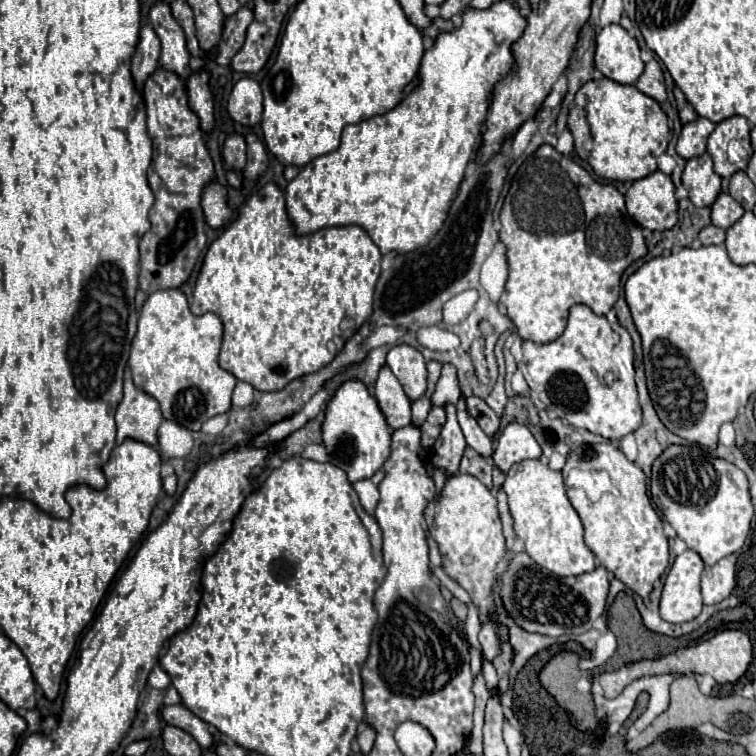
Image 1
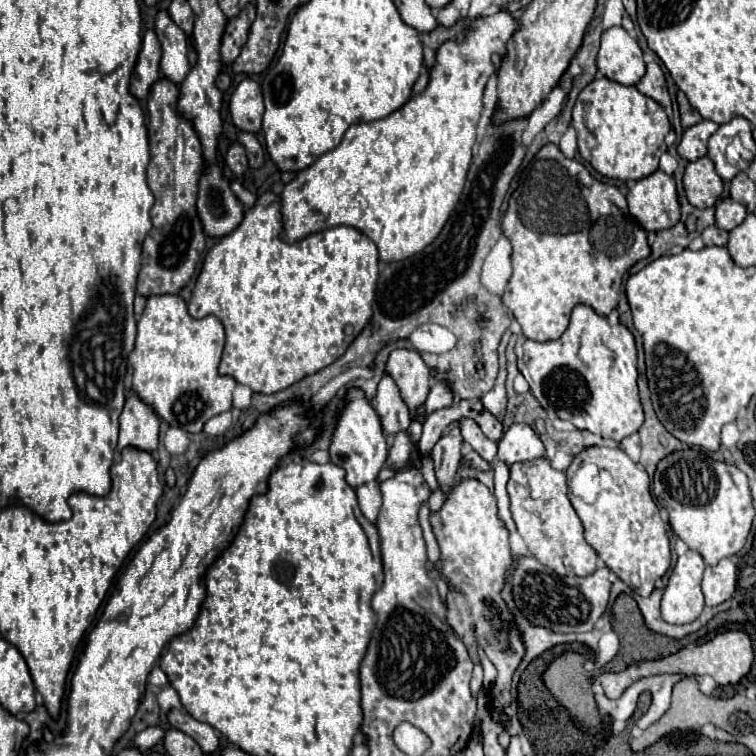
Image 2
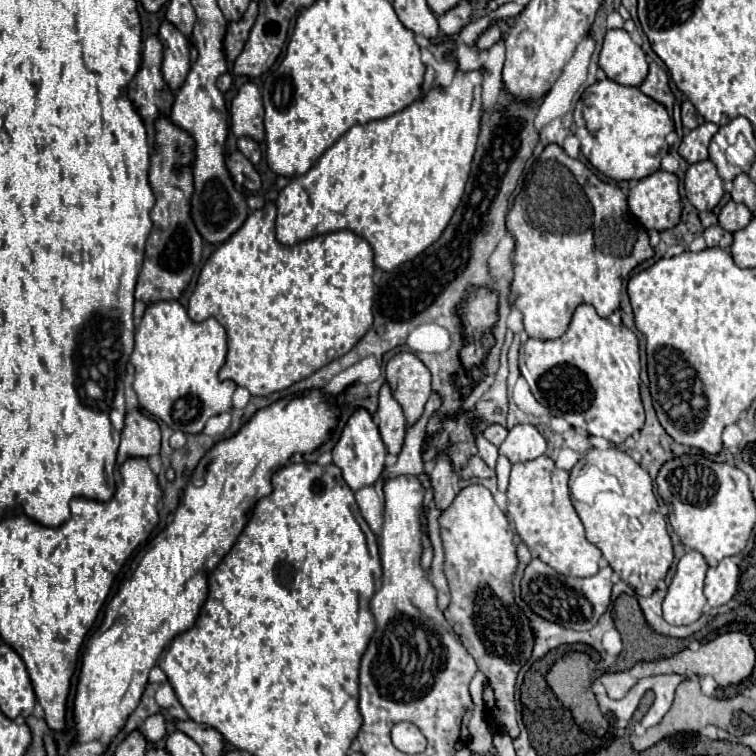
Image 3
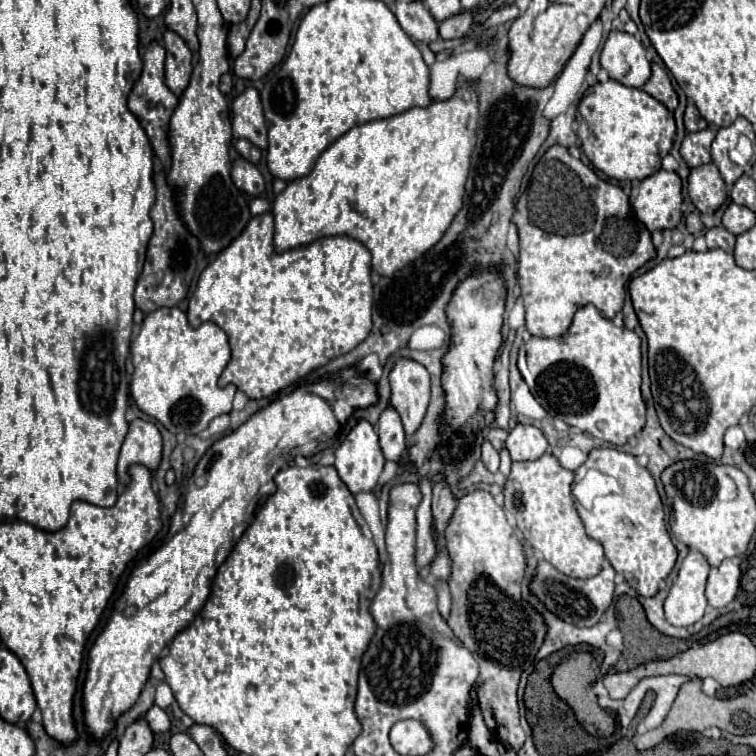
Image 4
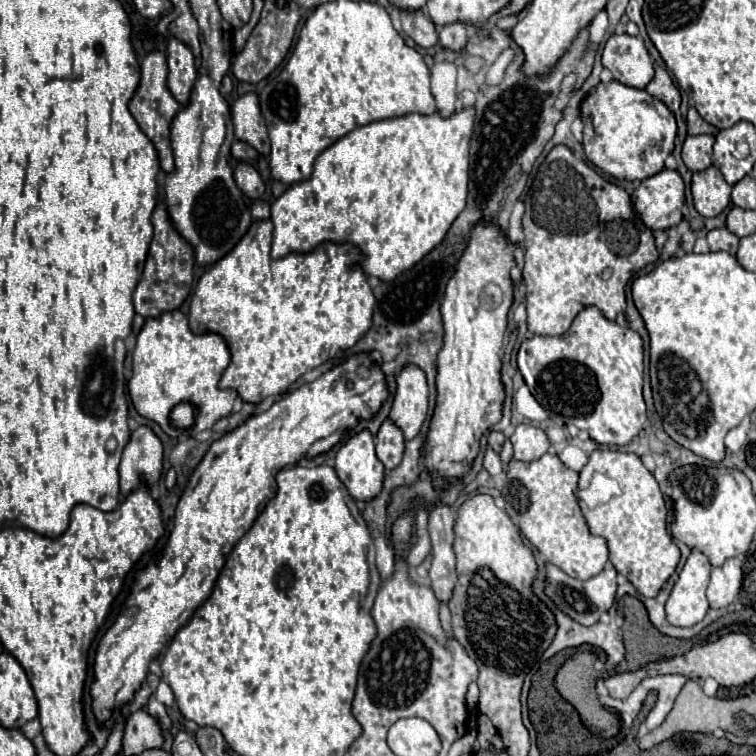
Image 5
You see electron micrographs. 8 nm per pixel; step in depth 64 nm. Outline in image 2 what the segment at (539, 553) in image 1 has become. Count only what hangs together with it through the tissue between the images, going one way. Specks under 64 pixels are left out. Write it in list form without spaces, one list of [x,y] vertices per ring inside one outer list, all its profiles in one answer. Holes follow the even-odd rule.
[[[548,458],[512,464],[508,496],[518,534],[524,538],[532,556],[560,576],[588,576],[596,570],[598,552],[584,540],[582,522],[568,498],[566,474],[554,470]]]

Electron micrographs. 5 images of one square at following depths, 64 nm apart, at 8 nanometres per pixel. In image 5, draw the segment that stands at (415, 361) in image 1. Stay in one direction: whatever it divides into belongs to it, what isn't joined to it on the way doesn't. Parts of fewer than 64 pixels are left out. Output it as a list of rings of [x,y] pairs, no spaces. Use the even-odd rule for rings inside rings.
[[[406,366],[396,378],[398,388],[390,410],[390,420],[402,430],[406,440],[418,436],[428,416],[426,374],[418,366]]]

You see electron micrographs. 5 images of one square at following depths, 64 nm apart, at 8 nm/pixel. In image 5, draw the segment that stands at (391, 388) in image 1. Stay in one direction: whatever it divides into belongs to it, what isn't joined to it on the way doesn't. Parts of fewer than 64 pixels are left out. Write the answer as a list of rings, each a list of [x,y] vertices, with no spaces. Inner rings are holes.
[[[386,420],[376,434],[376,456],[386,470],[392,470],[400,464],[402,454],[404,454],[402,432],[390,420]]]

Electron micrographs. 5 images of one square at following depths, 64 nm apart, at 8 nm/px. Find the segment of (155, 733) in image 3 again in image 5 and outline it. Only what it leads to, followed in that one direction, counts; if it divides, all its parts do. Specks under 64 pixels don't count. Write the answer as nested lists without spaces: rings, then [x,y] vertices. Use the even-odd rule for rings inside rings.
[[[152,694],[150,700],[148,700],[148,712],[154,714],[154,716],[158,716],[162,728],[170,728],[170,718],[168,718],[168,714],[166,714],[166,706],[164,706],[162,702],[158,702],[154,694]]]

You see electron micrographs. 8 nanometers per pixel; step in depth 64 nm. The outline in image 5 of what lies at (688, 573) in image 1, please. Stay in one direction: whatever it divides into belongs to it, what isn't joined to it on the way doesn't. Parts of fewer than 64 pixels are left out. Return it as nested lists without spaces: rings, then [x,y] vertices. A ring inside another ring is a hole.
[[[692,550],[678,582],[666,602],[668,622],[674,626],[694,626],[708,612],[706,588],[710,580],[710,562],[700,550]]]

